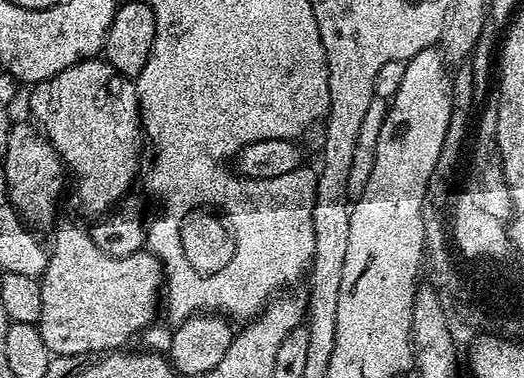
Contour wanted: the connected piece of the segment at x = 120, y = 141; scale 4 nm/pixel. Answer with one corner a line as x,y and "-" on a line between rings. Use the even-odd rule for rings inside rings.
94,56
86,58
83,62
77,62
71,68
63,68
63,72
59,72
55,76
51,76
47,80
36,83
32,87
33,90
29,94
29,110
32,121
43,131
50,144
55,148
55,152
61,157
61,163
65,166
66,171
71,175
71,190
73,186
73,194
77,197
77,206
85,214
95,214
94,216
104,216
114,209
122,201
120,199
133,186
133,181
138,181
139,175
143,170
143,162
141,166
141,142
143,146
143,127
141,125
141,105
137,99
137,88
134,79
126,78
111,65
111,63
102,60
100,57

